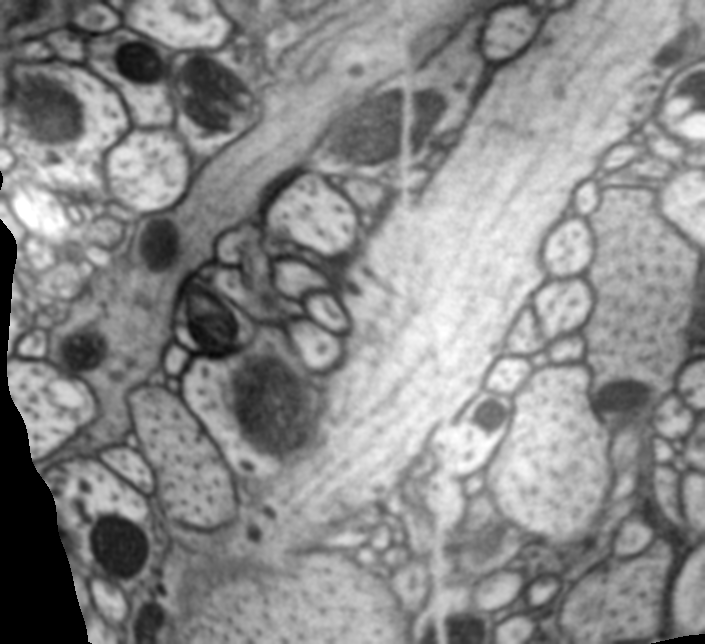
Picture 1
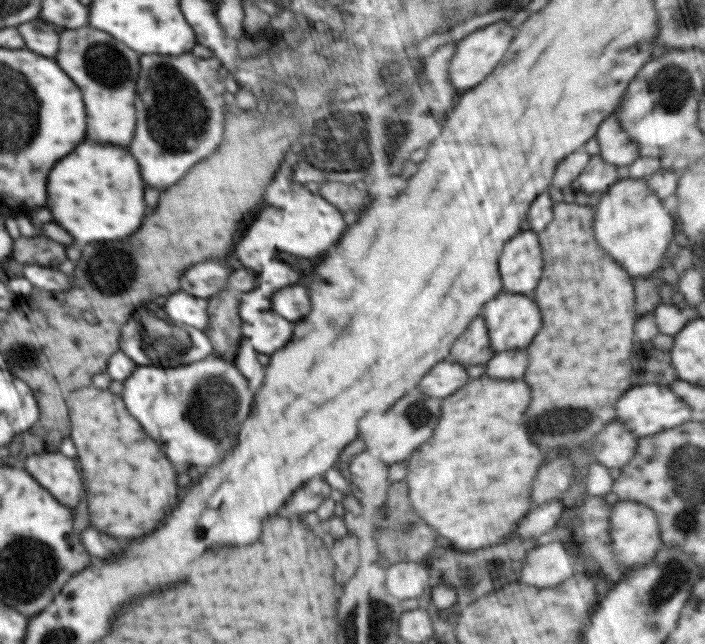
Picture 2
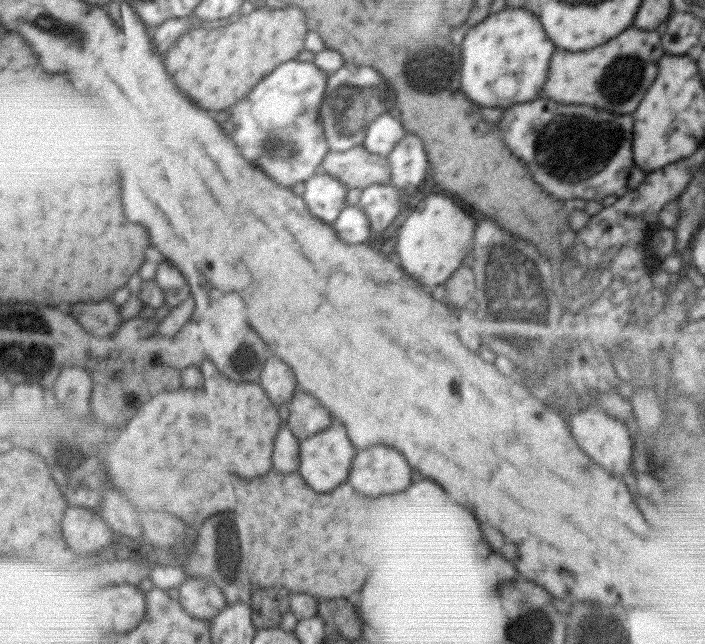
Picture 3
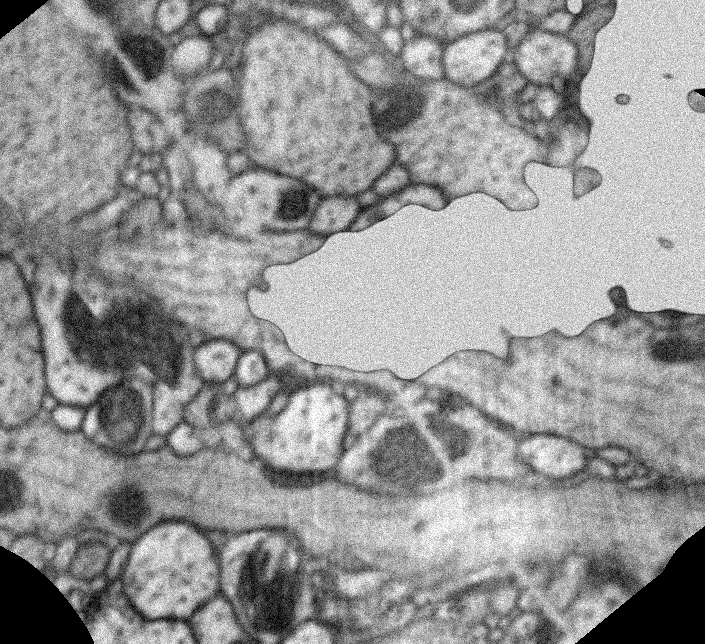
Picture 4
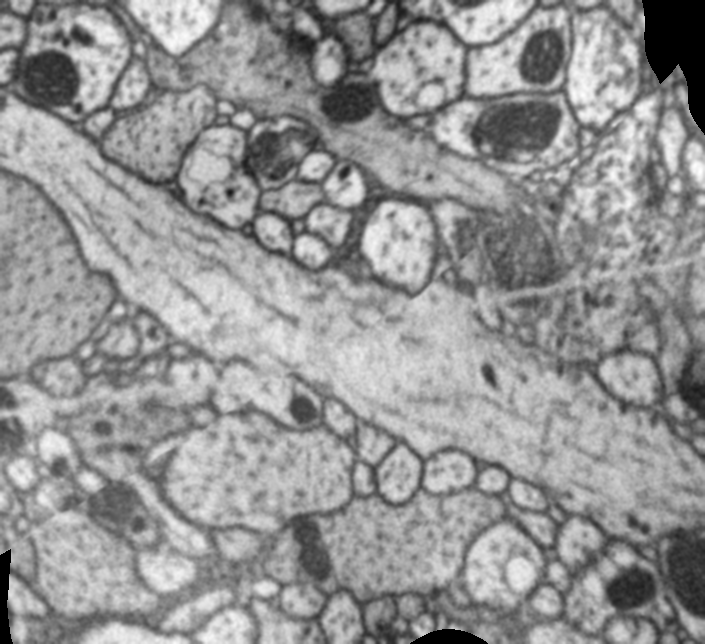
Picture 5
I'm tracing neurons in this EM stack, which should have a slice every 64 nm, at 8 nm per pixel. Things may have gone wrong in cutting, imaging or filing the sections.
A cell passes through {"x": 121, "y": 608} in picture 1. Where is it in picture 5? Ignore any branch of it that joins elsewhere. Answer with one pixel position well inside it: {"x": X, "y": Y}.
{"x": 0, "y": 71}

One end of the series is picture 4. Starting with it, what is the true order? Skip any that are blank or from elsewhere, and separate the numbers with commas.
4, 1, 2, 3, 5

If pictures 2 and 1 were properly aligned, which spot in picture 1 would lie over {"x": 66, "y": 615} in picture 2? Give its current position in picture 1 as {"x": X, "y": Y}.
{"x": 156, "y": 592}

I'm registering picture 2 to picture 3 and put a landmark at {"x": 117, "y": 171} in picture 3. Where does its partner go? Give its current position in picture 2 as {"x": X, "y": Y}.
{"x": 214, "y": 557}

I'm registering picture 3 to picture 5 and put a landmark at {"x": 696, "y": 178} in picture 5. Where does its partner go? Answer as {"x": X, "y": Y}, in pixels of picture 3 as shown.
{"x": 700, "y": 258}

